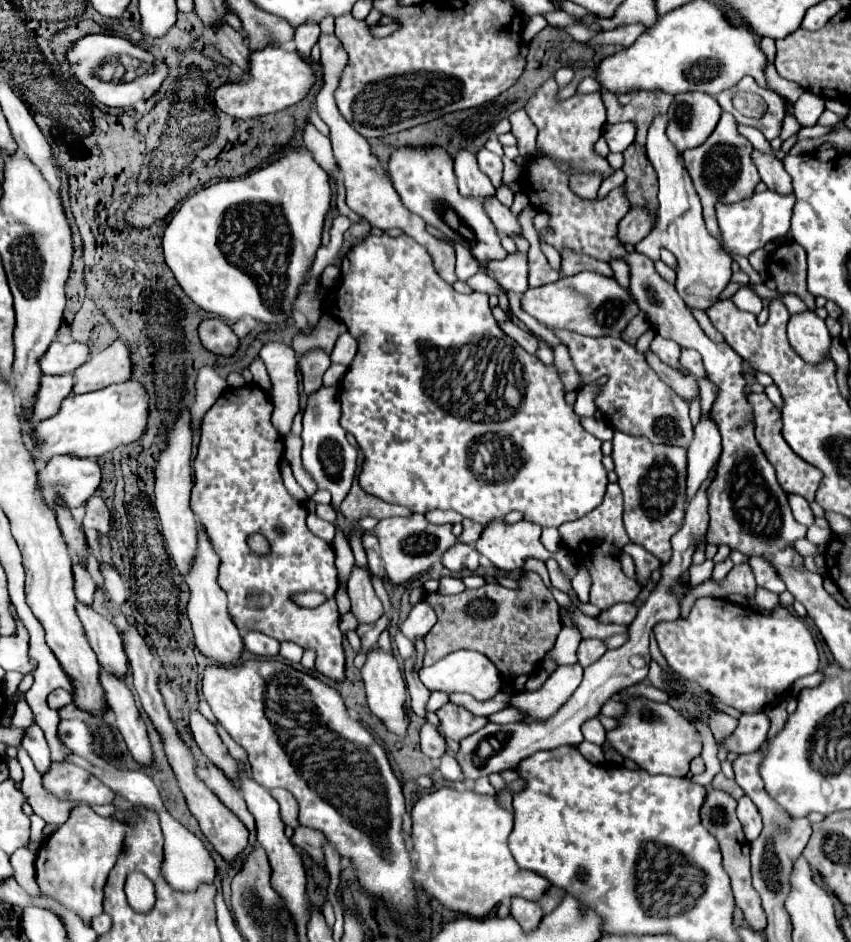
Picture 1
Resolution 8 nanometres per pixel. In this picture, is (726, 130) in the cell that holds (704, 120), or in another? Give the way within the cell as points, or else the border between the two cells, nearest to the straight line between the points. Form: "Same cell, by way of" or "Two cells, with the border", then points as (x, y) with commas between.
Two cells, with the border (683, 153), (690, 148), (700, 146), (710, 137), (710, 134), (716, 129), (723, 111)

